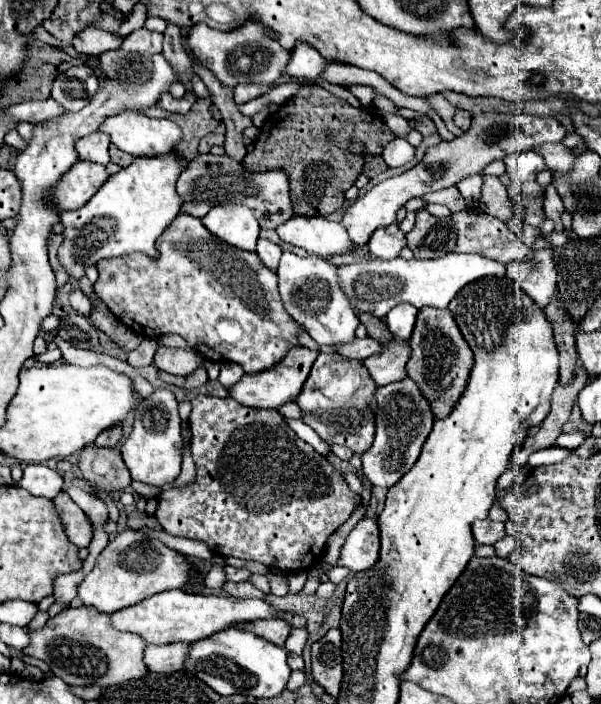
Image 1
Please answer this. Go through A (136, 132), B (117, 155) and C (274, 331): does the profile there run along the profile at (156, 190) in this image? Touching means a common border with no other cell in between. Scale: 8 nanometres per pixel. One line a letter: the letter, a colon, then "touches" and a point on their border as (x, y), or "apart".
A: touches (155, 155)
B: touches (130, 164)
C: touches (139, 251)

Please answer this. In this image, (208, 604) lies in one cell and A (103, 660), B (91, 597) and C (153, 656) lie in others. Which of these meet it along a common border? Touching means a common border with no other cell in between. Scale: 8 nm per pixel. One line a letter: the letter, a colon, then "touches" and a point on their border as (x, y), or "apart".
A: touches (127, 631)
B: touches (144, 599)
C: touches (169, 643)

